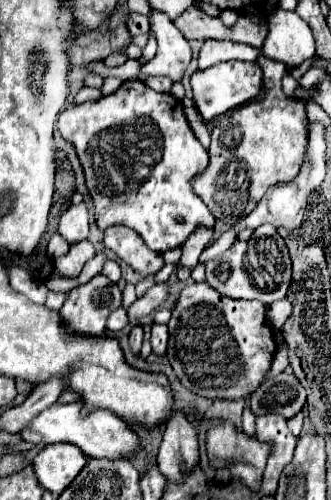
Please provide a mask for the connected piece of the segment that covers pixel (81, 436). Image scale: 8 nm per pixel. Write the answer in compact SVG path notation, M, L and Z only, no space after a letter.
M70 402L70 404L52 404L50 408L42 410L28 428L22 430L26 440L44 442L44 444L56 444L56 442L68 442L76 444L88 458L130 458L136 452L140 452L138 436L126 426L122 418L112 414L110 410L92 410L88 416L82 416L82 402Z

